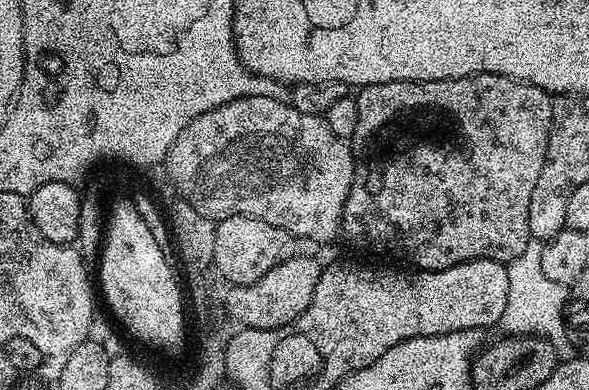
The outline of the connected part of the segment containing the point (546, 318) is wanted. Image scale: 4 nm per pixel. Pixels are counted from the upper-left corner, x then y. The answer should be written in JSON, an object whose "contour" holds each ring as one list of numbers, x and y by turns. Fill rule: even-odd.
{"contour":[[539,241,529,242,526,252,520,258,507,263,510,280,510,296,506,304,506,312,502,319,503,333,535,334,547,338,553,346,563,347,566,338,566,307,570,297,569,291,562,284,554,284,542,273,542,245]]}

